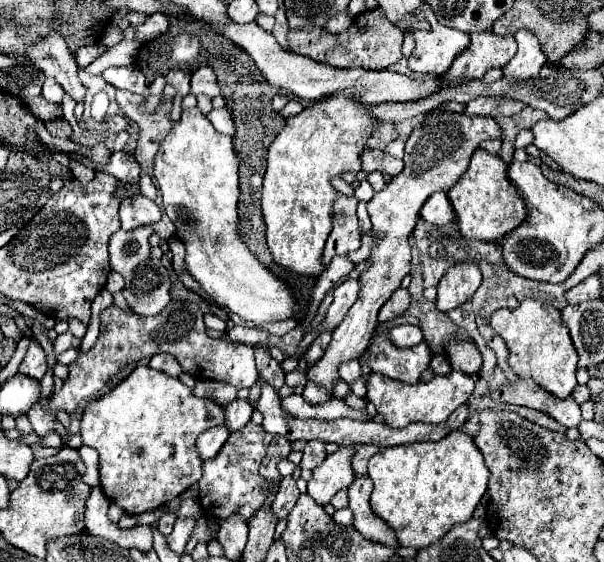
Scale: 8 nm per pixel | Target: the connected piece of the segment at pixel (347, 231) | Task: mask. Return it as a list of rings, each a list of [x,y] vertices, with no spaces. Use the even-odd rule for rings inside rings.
[[[337,193],[333,201],[333,231],[323,249],[323,265],[327,267],[335,255],[347,255],[359,249],[359,223],[357,223],[357,199]]]

